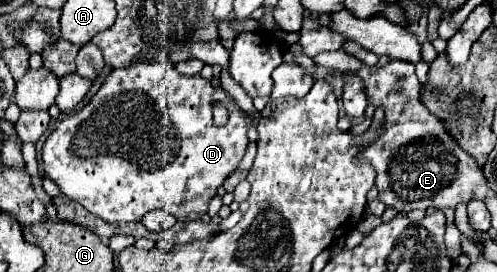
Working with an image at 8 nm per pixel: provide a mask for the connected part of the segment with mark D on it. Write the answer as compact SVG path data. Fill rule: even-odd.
M169 61L133 63L125 69L113 69L81 111L57 123L43 145L45 175L59 185L63 195L109 223L141 221L141 217L153 209L165 209L179 221L191 221L207 211L217 187L223 185L243 159L249 143L247 127L249 123L235 107L233 97L225 89L215 89L213 83L201 75L185 77L177 73ZM215 107L229 111L227 125L217 127L213 123Z

